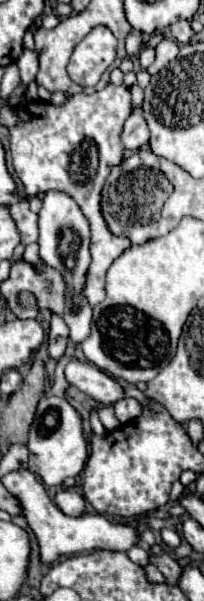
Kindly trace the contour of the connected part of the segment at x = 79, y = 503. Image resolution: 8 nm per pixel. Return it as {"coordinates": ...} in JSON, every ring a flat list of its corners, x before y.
{"coordinates":[[58,490,54,504,68,516,80,516,84,512,84,496,76,490]]}

